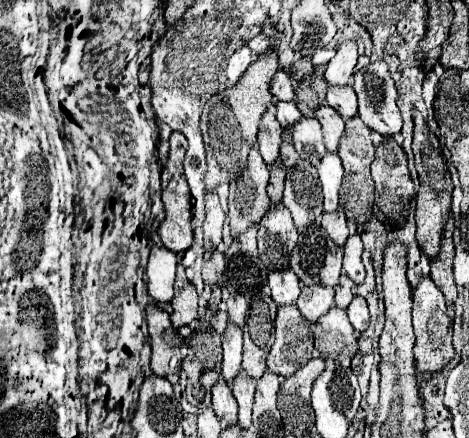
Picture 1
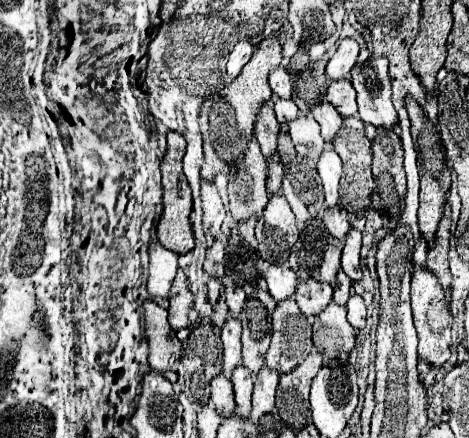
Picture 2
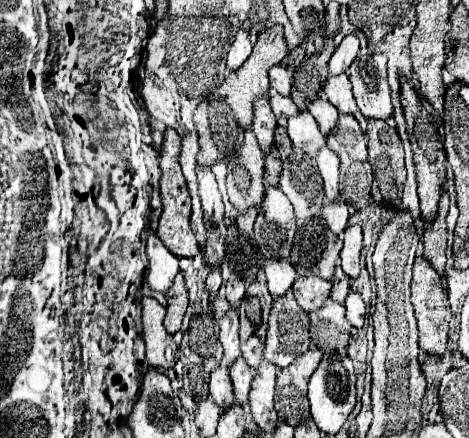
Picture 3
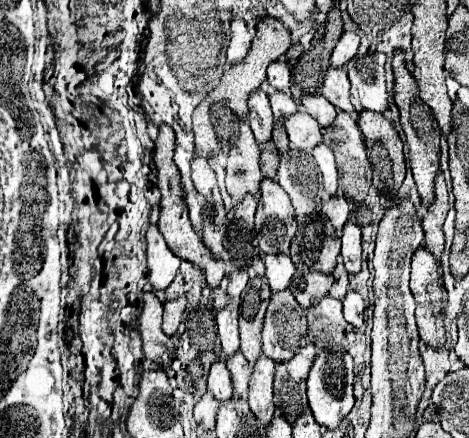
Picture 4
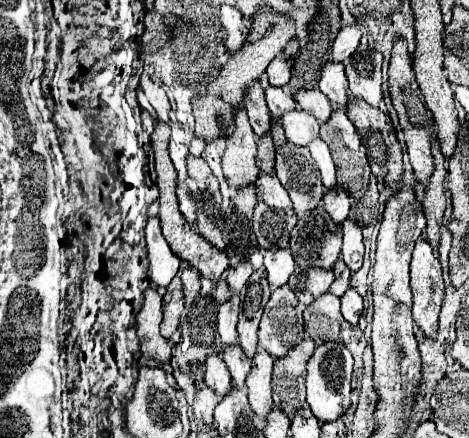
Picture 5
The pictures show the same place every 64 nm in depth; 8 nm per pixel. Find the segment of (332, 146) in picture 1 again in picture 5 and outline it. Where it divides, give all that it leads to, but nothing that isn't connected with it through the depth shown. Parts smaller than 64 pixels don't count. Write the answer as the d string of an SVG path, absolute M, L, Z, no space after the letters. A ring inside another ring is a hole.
M312 88L312 90L300 90L294 98L296 98L298 106L300 106L302 110L310 112L320 124L324 124L324 122L332 116L332 112L334 112L330 100L328 100L318 88Z

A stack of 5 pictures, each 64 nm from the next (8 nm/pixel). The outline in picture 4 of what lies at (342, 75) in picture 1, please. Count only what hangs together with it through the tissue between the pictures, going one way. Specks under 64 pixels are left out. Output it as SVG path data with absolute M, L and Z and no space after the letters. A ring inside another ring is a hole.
M344 32L332 52L332 58L330 58L330 68L338 70L338 68L344 68L354 56L356 56L356 50L360 46L360 36L356 32Z

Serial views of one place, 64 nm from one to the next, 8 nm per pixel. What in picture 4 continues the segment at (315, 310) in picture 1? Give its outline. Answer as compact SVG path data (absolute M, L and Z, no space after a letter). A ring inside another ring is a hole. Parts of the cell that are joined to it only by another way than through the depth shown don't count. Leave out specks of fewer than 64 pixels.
M310 272L310 274L296 276L288 288L294 292L294 298L298 300L298 304L304 310L308 310L316 306L324 296L328 296L332 282L334 278L330 274L324 276L322 272Z

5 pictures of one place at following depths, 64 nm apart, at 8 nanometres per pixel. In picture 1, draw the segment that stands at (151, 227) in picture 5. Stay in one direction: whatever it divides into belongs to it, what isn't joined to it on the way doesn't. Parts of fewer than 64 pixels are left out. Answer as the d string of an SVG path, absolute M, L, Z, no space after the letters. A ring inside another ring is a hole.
M158 246L150 250L150 260L148 260L148 270L146 270L148 294L160 304L170 304L174 298L176 264L178 264L178 258L174 252L166 248L158 248Z

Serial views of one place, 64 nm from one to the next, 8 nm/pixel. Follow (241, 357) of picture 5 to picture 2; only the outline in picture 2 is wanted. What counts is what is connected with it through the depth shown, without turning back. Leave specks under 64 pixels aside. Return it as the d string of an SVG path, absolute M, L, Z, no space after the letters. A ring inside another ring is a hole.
M240 366L232 374L232 384L234 384L234 394L236 394L236 404L238 404L238 416L242 420L246 420L250 416L250 408L252 408L254 378L244 366Z

